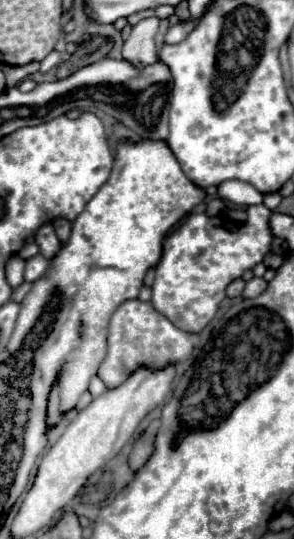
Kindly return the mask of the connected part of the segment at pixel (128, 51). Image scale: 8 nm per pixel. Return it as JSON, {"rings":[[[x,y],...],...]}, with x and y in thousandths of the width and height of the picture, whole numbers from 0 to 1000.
{"rings":[[[500,33],[480,37],[466,48],[452,48],[412,93],[418,111],[432,111],[466,130],[527,119],[541,111],[527,74],[520,74],[534,52],[541,52],[541,33]]]}

